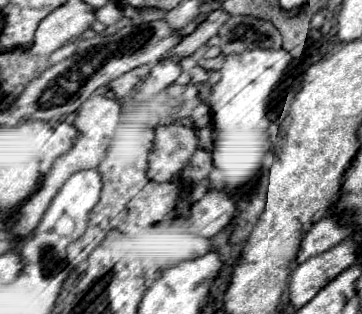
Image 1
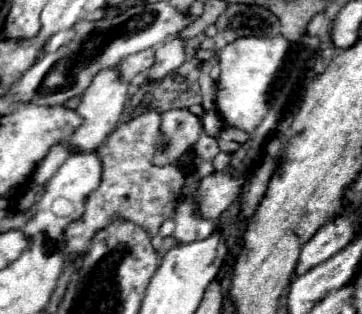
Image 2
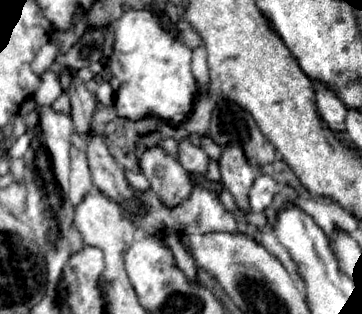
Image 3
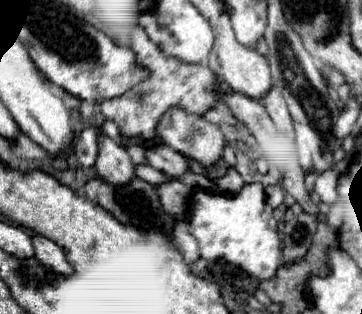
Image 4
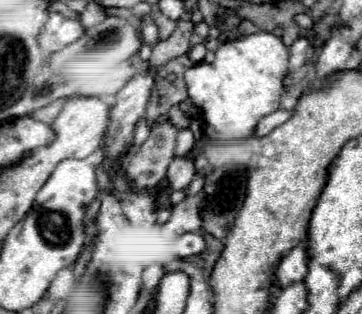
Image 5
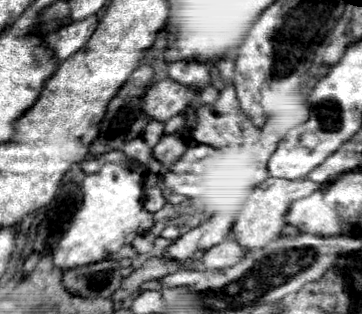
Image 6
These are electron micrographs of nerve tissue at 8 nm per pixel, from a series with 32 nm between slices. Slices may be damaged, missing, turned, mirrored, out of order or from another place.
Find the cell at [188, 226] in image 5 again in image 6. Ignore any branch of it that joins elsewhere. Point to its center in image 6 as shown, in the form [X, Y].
[163, 98]

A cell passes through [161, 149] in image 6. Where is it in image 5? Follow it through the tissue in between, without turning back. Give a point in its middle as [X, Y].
[181, 172]

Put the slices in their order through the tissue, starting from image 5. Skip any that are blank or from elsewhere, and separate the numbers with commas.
5, 3, 4, 6, 1, 2

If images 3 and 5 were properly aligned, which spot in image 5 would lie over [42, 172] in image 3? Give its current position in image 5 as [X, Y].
[99, 42]

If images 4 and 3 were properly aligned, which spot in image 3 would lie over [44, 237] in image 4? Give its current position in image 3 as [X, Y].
[331, 124]

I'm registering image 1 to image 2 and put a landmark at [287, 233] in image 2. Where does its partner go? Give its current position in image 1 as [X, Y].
[291, 221]

